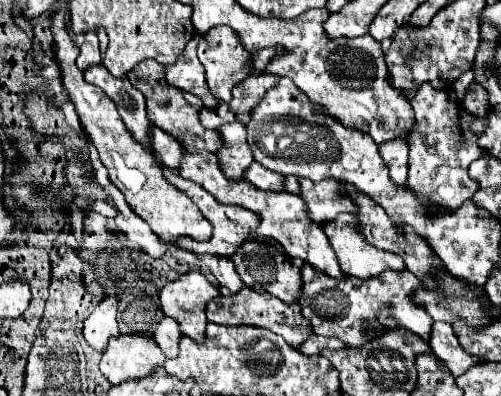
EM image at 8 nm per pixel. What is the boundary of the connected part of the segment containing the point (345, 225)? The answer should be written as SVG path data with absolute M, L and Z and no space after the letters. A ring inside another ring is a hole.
M338 215L336 221L330 221L328 227L324 227L328 239L332 241L334 253L338 257L340 269L346 275L358 277L358 279L370 279L378 277L380 273L394 269L402 271L404 261L388 251L374 249L358 229L354 229L354 215Z

